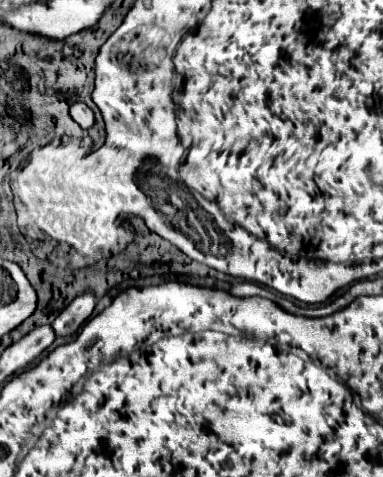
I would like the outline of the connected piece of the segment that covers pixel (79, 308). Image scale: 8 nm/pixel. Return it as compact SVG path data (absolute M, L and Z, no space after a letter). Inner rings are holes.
M86 290L84 294L76 296L58 314L58 318L52 322L52 328L54 328L56 336L70 336L70 334L74 334L80 328L80 324L84 324L84 320L88 320L92 316L94 306L96 306L94 290Z

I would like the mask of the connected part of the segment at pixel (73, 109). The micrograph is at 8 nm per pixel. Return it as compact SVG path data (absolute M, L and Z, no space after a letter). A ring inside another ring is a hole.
M76 102L70 106L70 116L82 126L82 128L92 128L94 126L94 112L88 108L84 102Z

